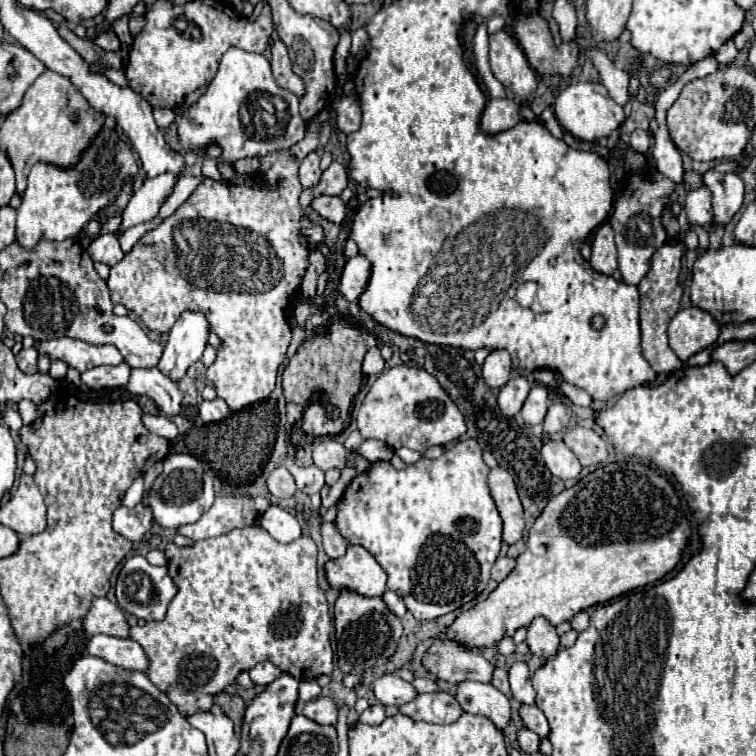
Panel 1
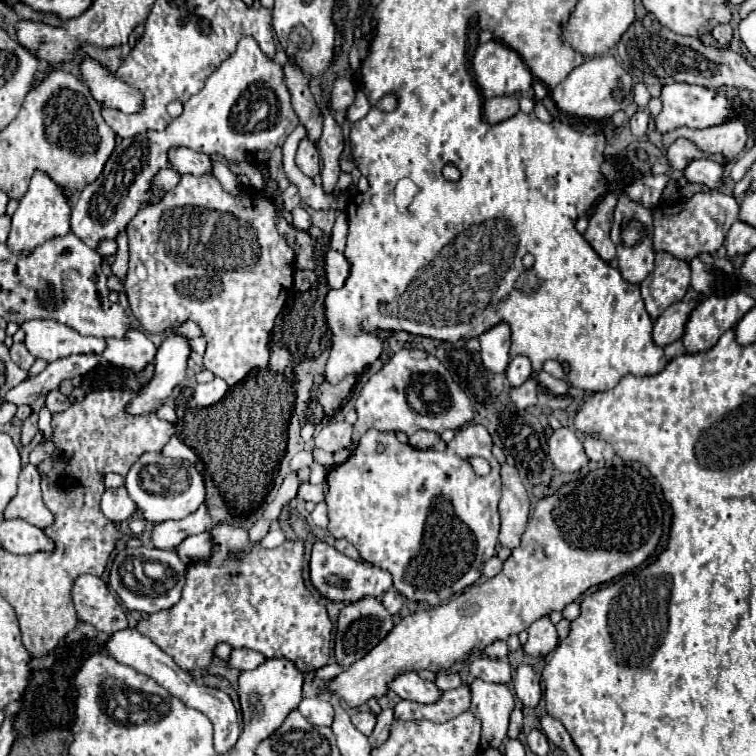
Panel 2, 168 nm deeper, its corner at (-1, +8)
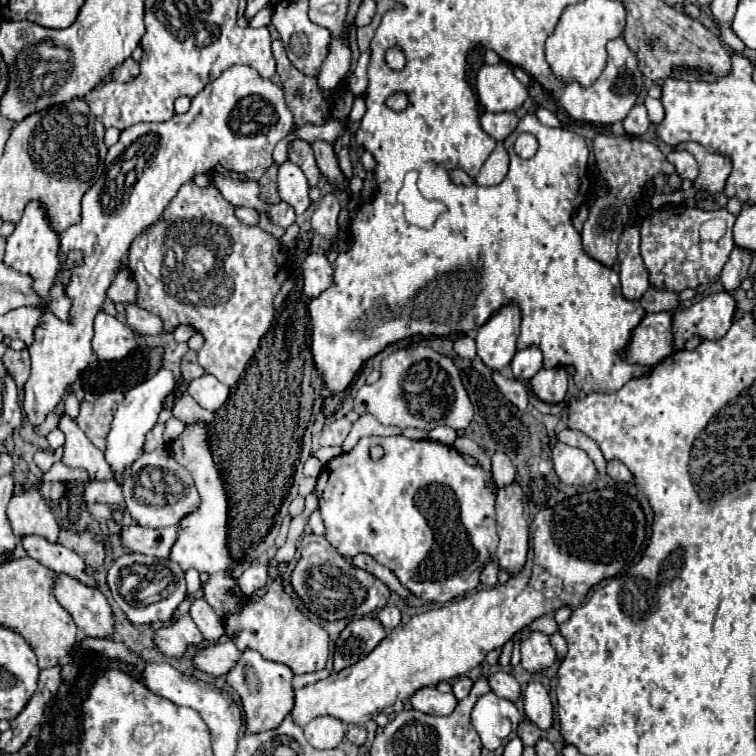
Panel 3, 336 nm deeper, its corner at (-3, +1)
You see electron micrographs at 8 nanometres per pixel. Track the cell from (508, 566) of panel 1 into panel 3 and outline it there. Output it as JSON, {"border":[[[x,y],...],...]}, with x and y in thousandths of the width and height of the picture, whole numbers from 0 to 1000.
{"border":[[[647,743],[639,757],[636,757],[636,772],[642,775],[655,775],[657,772],[657,757],[660,757],[660,749],[657,743]]]}

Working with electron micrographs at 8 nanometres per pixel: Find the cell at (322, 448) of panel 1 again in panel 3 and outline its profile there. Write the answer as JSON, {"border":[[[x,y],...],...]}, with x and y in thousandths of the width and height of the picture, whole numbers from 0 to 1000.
{"border":[[[459,553],[443,556],[440,561],[427,566],[422,585],[425,585],[425,590],[451,590],[454,582],[459,579],[462,569],[464,569],[464,558]]]}

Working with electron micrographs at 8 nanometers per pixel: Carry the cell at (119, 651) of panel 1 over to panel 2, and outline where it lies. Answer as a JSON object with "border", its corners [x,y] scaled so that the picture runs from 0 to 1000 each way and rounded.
{"border":[[[163,832],[163,835],[149,837],[147,845],[142,848],[142,861],[157,877],[171,880],[179,888],[205,898],[208,906],[216,906],[226,919],[231,919],[247,935],[258,935],[266,943],[271,943],[279,951],[282,962],[284,962],[284,993],[290,999],[300,996],[313,983],[319,964],[316,964],[316,956],[313,956],[313,940],[311,940],[311,933],[308,933],[306,922],[300,917],[295,917],[292,911],[282,911],[282,909],[261,903],[247,888],[234,882],[231,874],[221,864],[216,864],[200,845],[187,840],[181,832]]]}

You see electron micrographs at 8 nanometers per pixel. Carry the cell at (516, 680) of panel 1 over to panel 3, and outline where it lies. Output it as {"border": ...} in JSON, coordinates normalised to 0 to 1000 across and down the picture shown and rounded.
{"border":[[[702,899],[697,910],[692,910],[692,939],[702,955],[713,963],[726,963],[731,955],[731,931],[726,926],[724,913],[716,902]]]}

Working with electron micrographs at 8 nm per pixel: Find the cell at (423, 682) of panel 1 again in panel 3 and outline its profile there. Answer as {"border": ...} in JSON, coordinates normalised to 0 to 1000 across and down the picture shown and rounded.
{"border":[[[618,894],[604,897],[604,899],[599,902],[599,918],[602,918],[602,923],[604,923],[604,926],[612,926],[612,923],[620,918],[623,907],[626,907],[626,899],[623,899],[623,897],[618,897]]]}

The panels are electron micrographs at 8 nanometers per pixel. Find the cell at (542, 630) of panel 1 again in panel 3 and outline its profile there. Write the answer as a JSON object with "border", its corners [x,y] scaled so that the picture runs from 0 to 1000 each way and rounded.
{"border":[[[702,836],[694,849],[689,849],[689,881],[700,889],[716,889],[731,881],[737,873],[734,857],[726,849],[726,841],[718,836]]]}

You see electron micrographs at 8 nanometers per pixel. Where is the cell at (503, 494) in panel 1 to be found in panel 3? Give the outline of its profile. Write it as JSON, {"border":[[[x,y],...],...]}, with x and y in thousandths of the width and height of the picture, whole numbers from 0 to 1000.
{"border":[[[684,638],[660,646],[655,677],[660,704],[657,741],[673,759],[687,757],[700,725],[700,664]]]}

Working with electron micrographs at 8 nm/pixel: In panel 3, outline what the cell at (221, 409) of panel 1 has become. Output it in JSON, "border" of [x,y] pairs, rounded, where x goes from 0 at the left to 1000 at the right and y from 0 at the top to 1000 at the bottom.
{"border":[[[274,495],[274,497],[266,497],[261,503],[255,503],[247,513],[247,519],[255,524],[255,529],[276,542],[276,545],[284,545],[303,524],[303,513],[298,508],[292,508],[284,497]]]}

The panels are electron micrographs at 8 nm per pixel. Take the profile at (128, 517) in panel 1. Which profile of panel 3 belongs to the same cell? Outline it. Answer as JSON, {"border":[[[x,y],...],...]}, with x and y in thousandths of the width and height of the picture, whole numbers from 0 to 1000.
{"border":[[[115,638],[112,664],[134,664],[147,672],[147,688],[152,693],[163,690],[163,648],[155,638]]]}

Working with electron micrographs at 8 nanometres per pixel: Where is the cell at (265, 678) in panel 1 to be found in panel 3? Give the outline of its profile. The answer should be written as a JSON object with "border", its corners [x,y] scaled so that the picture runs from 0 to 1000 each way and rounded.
{"border":[[[300,847],[284,854],[276,854],[276,857],[266,857],[266,862],[255,870],[255,876],[263,886],[274,892],[298,894],[303,892],[306,884],[311,884],[316,870],[319,870],[319,862],[313,860],[313,854],[306,847]]]}

